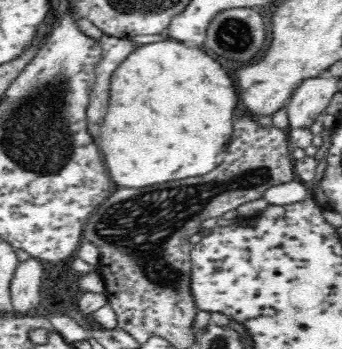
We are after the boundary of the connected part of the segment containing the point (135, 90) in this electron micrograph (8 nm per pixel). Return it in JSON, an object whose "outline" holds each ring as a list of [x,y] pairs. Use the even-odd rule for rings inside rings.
{"outline":[[[166,37],[160,42],[137,46],[137,48],[131,52],[131,55],[127,55],[127,59],[124,59],[123,65],[115,71],[115,75],[113,75],[113,79],[111,79],[109,111],[107,111],[107,117],[105,117],[100,138],[96,141],[100,154],[104,159],[106,171],[110,174],[112,181],[115,181],[117,185],[121,185],[121,187],[131,187],[131,189],[149,187],[149,185],[155,185],[155,183],[167,183],[167,181],[175,181],[175,179],[194,178],[213,171],[216,167],[219,167],[221,163],[225,161],[225,157],[227,157],[227,148],[234,135],[235,117],[233,114],[235,113],[235,108],[239,100],[238,86],[234,77],[231,76],[230,73],[227,73],[211,56],[208,56],[204,49],[191,47],[185,43],[179,43]]]}

